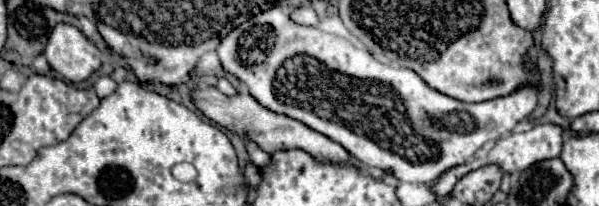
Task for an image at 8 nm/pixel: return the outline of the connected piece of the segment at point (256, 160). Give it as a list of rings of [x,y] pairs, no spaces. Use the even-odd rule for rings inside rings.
[[[245,140],[245,148],[247,148],[247,152],[249,152],[251,162],[253,162],[257,168],[263,168],[263,166],[269,164],[269,154],[263,152],[259,146],[255,146],[255,142]]]

